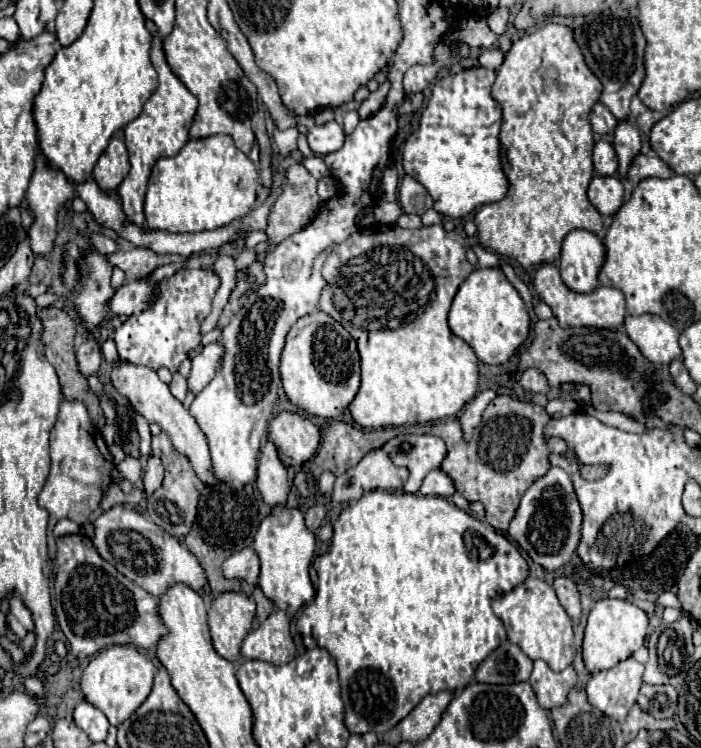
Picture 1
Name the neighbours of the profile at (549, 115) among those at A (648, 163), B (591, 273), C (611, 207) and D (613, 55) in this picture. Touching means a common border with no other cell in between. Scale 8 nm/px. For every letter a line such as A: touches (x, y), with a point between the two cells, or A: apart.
A: apart
B: touches (568, 233)
C: touches (589, 199)
D: touches (584, 58)

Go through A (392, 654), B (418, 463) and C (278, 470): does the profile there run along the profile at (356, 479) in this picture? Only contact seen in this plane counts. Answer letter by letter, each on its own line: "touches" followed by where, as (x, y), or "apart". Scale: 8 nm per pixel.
A: touches (372, 490)
B: touches (397, 465)
C: apart

